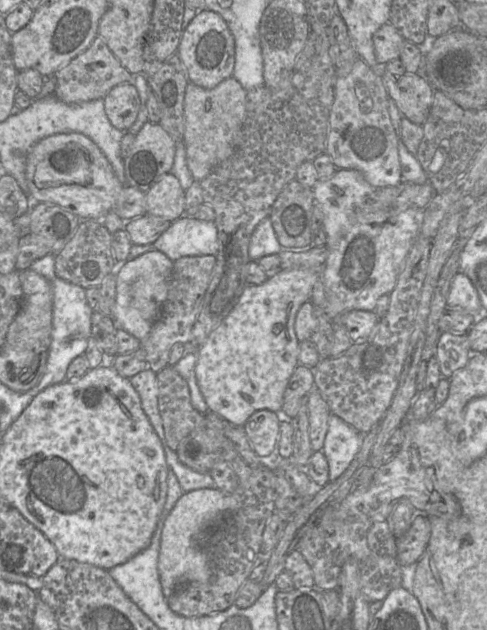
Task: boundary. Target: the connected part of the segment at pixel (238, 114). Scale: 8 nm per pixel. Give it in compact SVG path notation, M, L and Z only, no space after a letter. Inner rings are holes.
M233 76L212 89L188 82L184 98L183 142L186 147L187 165L194 180L203 180L235 152L245 120L246 95L247 91Z

